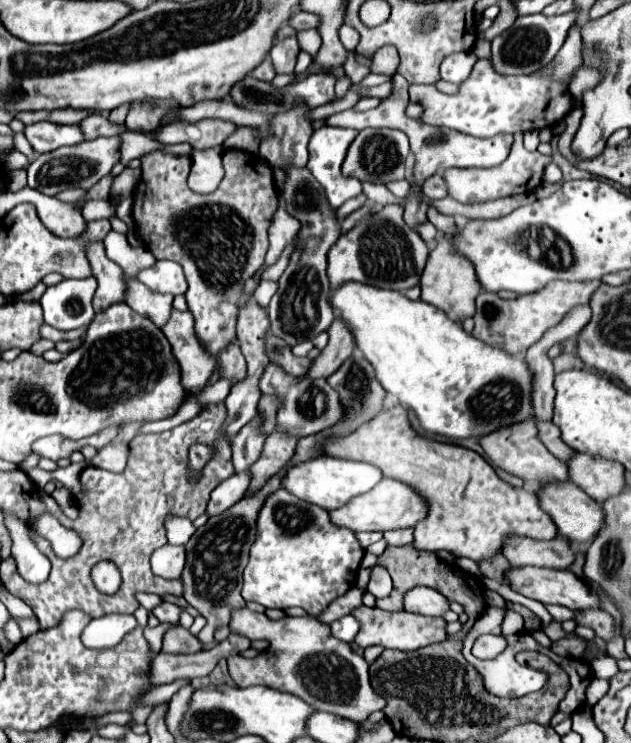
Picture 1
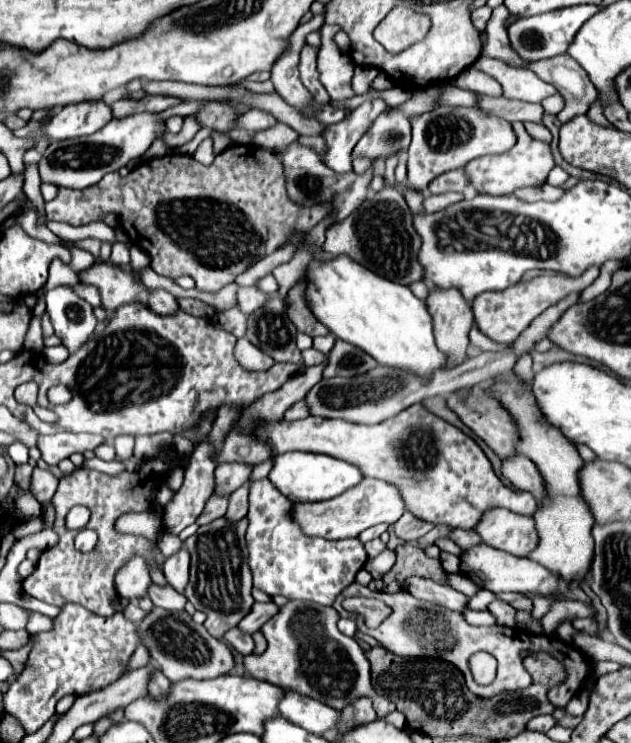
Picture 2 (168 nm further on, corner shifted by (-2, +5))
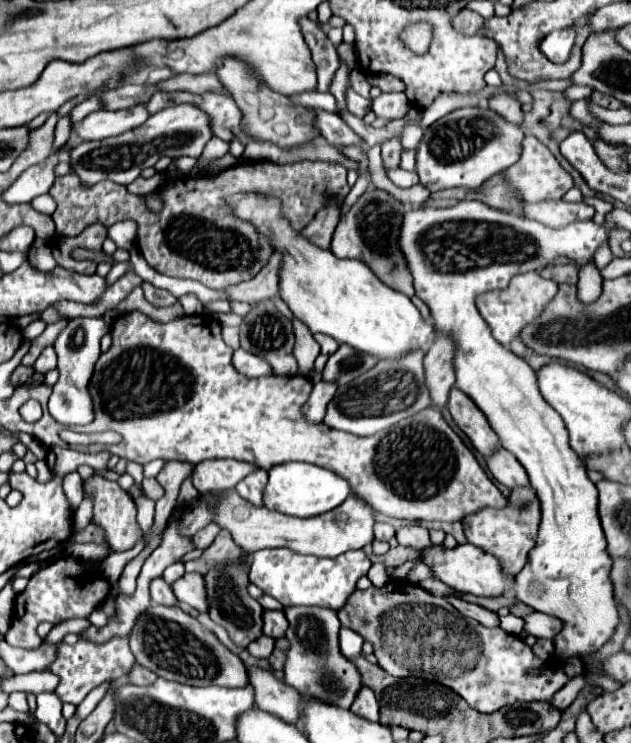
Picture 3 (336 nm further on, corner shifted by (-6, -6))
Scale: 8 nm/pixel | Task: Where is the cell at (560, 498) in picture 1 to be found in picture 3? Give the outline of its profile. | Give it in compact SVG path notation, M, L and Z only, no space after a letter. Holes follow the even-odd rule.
M498 449L494 455L488 457L488 469L494 475L494 479L506 485L508 489L530 485L526 469L520 465L520 461L514 455L510 455L504 449Z

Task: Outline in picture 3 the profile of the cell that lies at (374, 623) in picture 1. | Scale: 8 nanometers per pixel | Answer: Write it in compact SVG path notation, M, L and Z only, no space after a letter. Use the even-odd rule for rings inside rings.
M388 581L384 587L376 589L370 587L366 591L354 591L346 605L338 611L338 619L342 627L354 629L366 641L374 645L374 655L378 665L394 675L394 677L408 677L408 675L424 675L430 673L436 677L438 683L454 689L470 707L480 713L494 713L504 705L512 705L516 701L552 701L554 693L560 691L570 677L562 669L558 661L544 661L534 655L532 647L528 647L516 635L504 633L502 629L486 629L472 619L464 619L462 615L452 615L452 607L444 601L444 597L434 597L426 593L422 587L412 585L410 581Z

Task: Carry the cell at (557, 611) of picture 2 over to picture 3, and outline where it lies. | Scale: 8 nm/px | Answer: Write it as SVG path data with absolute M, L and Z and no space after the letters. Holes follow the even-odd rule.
M538 611L530 613L528 617L524 617L524 621L526 621L526 631L528 631L528 633L532 633L534 637L540 637L540 639L550 639L550 641L552 641L552 639L562 631L562 627L564 627L564 623L558 621L556 617L546 615L546 613L538 613Z

